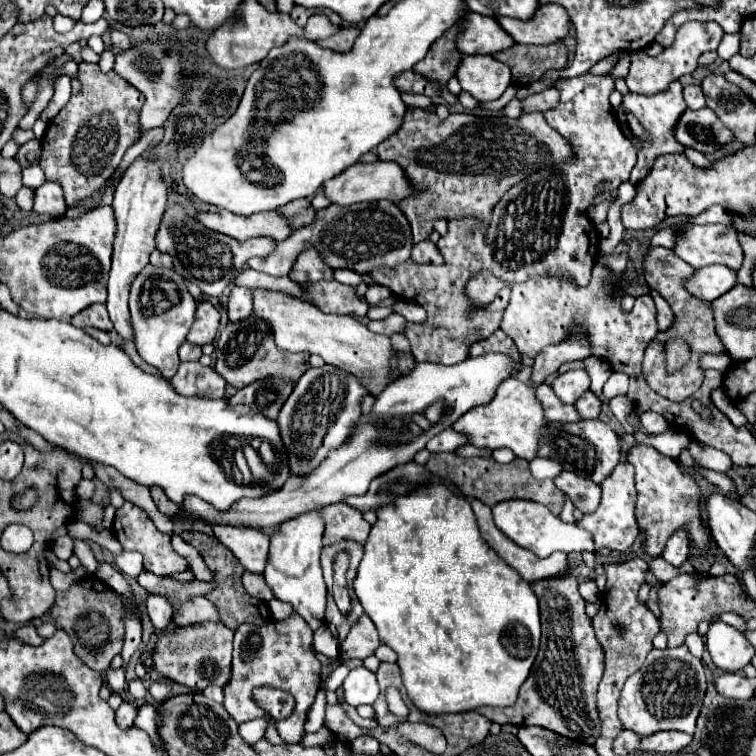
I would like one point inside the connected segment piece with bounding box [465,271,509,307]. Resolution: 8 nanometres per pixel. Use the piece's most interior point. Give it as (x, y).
(478, 297)

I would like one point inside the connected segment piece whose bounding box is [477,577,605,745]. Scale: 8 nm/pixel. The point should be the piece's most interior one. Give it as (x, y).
(559, 694)

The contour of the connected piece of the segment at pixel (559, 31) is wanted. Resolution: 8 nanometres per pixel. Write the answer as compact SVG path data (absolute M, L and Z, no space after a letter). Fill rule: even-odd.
M543 5L533 21L517 21L509 17L497 17L501 27L515 39L515 43L525 45L551 45L563 41L569 33L571 19L561 5Z

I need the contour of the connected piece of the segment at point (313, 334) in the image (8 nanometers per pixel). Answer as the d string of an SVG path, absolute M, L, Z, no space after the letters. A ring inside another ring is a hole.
M251 289L251 291L255 295L253 311L257 317L265 319L271 325L279 349L293 353L307 351L321 355L325 363L337 365L339 369L355 375L361 381L361 385L369 389L369 395L373 397L377 397L395 379L409 375L417 365L413 355L395 351L387 335L371 333L367 325L363 321L357 321L355 317L327 315L319 311L315 305L309 305L307 301L285 295L281 291L269 291L269 289ZM395 355L397 355L397 365L393 367L391 357Z

